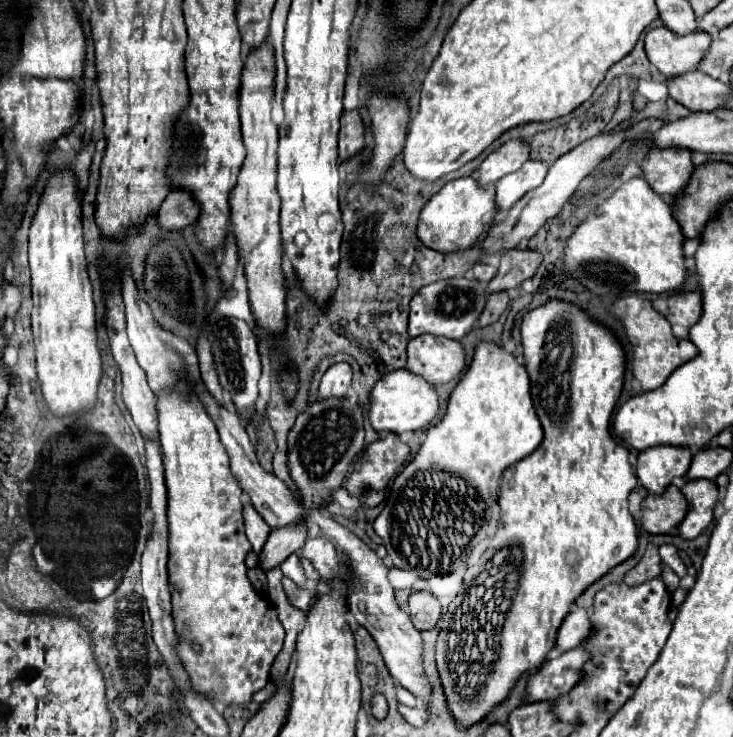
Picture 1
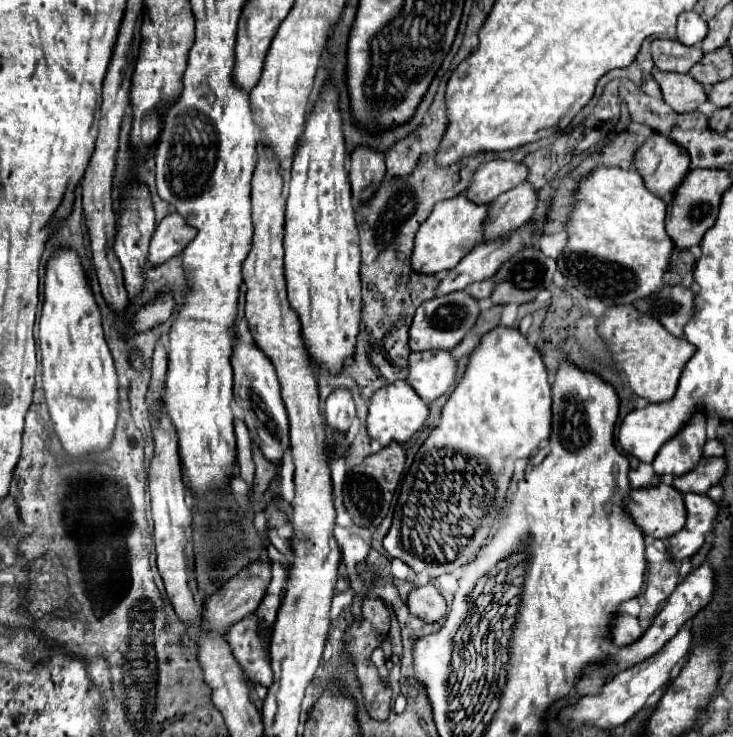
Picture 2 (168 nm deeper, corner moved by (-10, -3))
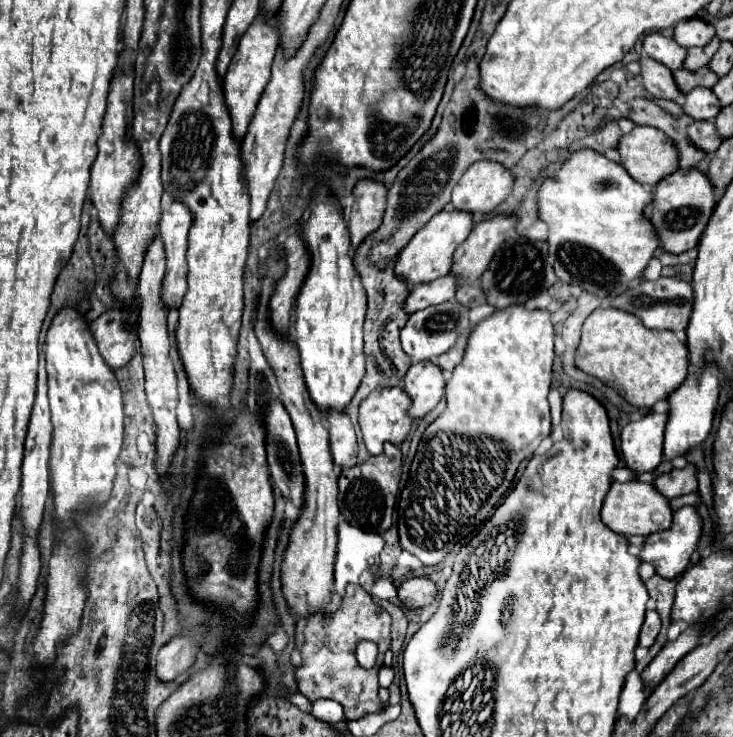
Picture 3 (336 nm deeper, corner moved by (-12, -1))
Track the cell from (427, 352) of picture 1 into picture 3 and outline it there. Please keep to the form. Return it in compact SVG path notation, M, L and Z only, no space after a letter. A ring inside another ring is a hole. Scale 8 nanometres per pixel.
M432 361L412 363L404 377L404 389L412 399L410 415L414 419L420 419L426 413L430 413L442 399L444 385L446 381L442 369L436 363Z

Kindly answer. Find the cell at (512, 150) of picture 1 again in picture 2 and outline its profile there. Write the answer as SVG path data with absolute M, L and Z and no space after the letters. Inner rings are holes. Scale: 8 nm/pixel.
M484 161L472 175L466 197L476 205L490 205L498 195L526 181L528 169L514 161Z

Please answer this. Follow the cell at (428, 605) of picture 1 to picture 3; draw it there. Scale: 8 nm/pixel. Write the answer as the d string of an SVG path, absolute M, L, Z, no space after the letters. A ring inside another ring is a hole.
M414 577L404 581L398 587L398 599L408 607L408 609L422 609L428 607L436 599L436 585L428 577Z

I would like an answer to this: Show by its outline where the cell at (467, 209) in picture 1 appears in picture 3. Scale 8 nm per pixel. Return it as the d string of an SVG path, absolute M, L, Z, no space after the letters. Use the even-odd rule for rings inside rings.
M454 207L442 209L400 251L400 257L396 259L396 275L404 277L410 285L430 283L430 281L434 281L434 279L438 279L442 275L448 275L450 269L452 269L452 255L454 255L456 247L466 241L466 237L472 231L472 227L474 227L472 213L468 213L468 211L456 211Z

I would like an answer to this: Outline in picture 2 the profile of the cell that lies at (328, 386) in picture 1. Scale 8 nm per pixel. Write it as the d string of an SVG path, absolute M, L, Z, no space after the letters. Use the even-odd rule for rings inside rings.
M336 389L334 393L330 393L330 397L326 399L326 423L332 431L338 431L342 435L348 433L354 417L356 417L356 409L354 409L354 399L352 393L348 389Z

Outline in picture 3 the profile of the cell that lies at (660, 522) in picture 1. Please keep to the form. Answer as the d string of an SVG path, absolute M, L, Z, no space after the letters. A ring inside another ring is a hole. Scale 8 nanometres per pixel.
M612 481L612 487L604 499L602 505L602 521L616 533L622 533L626 537L630 535L642 535L648 537L652 533L660 533L664 529L672 527L672 507L670 507L670 499L664 497L654 483L642 483L642 481L628 481L628 483L620 483L620 481Z

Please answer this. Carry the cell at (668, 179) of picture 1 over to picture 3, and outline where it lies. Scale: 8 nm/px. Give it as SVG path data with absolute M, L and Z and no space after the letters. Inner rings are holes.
M634 127L632 133L628 133L620 139L618 151L620 151L622 165L626 167L626 171L638 183L648 185L648 187L656 187L656 181L662 181L666 175L674 173L680 163L676 143L666 133L660 133L660 129L652 129L652 127Z

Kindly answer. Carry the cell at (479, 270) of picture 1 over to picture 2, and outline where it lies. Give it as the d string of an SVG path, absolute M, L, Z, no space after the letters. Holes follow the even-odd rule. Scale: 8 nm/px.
M486 279L486 281L478 281L478 283L472 283L466 291L468 295L474 295L474 299L486 299L494 289L494 281L492 279Z

